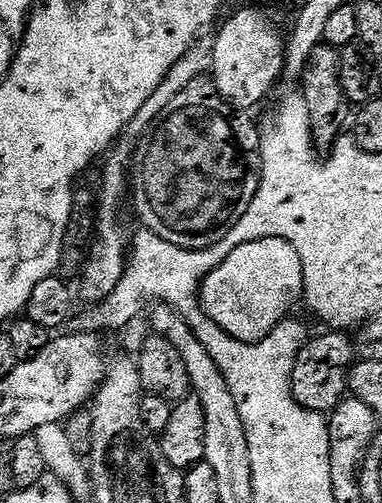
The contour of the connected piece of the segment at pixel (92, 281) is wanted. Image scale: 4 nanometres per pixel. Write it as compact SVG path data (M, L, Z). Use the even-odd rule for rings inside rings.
M185 57L181 61L177 61L177 65L173 65L169 69L167 75L161 81L161 85L157 85L157 89L153 89L153 95L145 101L145 105L141 105L141 109L137 109L137 113L133 117L133 121L127 124L127 130L123 132L121 138L114 144L113 150L106 156L107 168L103 171L103 196L99 199L99 224L95 227L95 240L91 243L91 252L87 255L87 264L83 267L83 276L79 279L79 291L77 287L77 295L84 299L84 304L92 305L94 303L104 303L106 298L117 288L117 283L121 281L125 264L125 239L123 243L123 231L119 228L119 219L115 214L119 211L119 202L123 199L123 190L127 187L127 162L132 162L133 156L137 151L137 144L147 134L147 128L155 122L157 117L161 117L161 113L165 113L165 105L176 102L180 98L179 94L190 85L195 79L195 70L198 69L199 63L192 57Z

